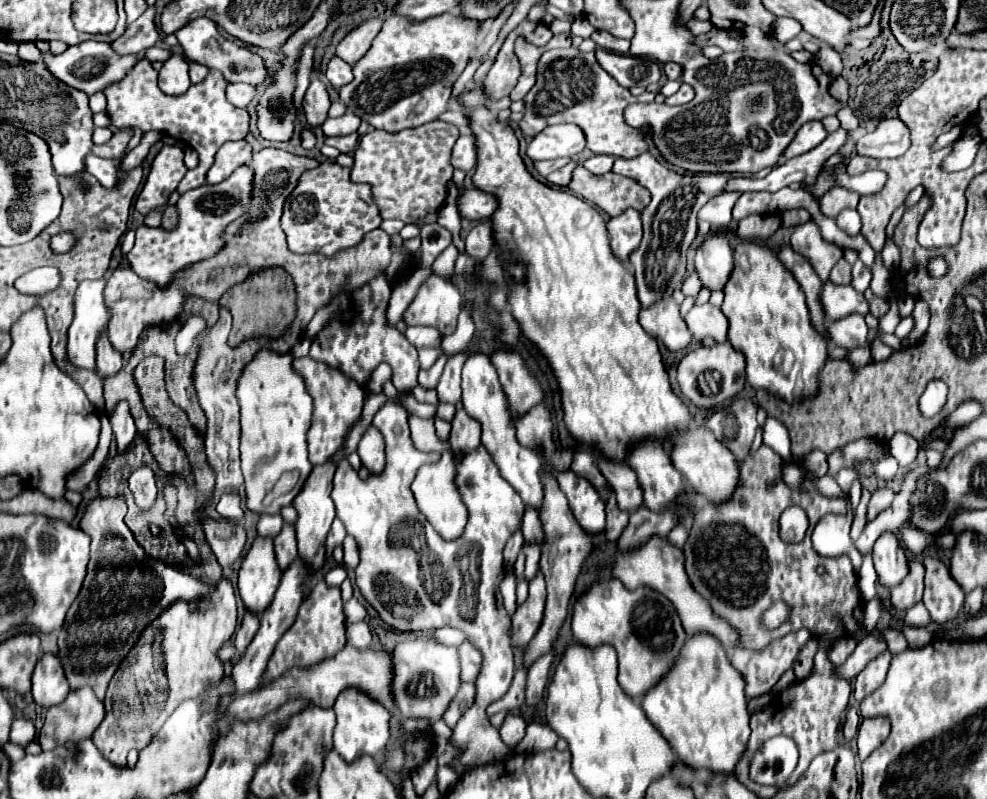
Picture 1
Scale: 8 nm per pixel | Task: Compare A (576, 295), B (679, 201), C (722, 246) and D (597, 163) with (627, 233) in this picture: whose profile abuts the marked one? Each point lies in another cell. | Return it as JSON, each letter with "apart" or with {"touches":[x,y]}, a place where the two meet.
{"A":{"touches":[610,245]},"B":{"touches":[640,239]},"C":"apart","D":"apart"}

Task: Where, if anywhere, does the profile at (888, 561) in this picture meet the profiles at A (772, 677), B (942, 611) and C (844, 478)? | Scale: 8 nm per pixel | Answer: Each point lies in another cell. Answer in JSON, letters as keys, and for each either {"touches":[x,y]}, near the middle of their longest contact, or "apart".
{"A":"apart","B":"apart","C":"apart"}

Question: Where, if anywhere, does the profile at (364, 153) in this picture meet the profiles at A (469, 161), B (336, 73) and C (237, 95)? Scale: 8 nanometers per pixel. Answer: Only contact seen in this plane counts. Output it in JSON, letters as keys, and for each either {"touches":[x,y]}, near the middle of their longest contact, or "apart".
{"A":{"touches":[451,151]},"B":"apart","C":"apart"}

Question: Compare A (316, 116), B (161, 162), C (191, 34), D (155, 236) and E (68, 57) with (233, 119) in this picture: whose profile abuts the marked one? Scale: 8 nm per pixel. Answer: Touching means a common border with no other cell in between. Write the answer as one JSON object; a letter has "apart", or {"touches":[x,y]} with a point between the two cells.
{"A":"apart","B":{"touches":[181,180]},"C":{"touches":[221,74]},"D":{"touches":[193,188]},"E":{"touches":[124,75]}}

